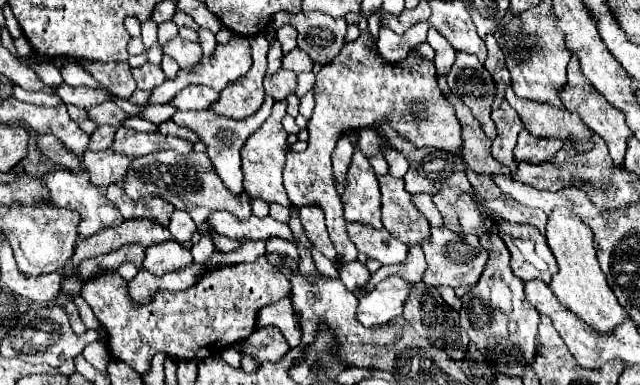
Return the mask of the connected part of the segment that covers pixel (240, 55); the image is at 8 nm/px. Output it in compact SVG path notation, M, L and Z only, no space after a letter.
M232 37L226 45L216 47L212 59L206 59L204 63L198 63L192 71L180 69L176 79L164 81L160 87L156 87L150 95L150 103L154 103L154 105L156 103L170 103L188 85L206 85L206 87L212 87L216 91L222 91L230 81L236 81L236 79L244 77L250 67L252 67L252 49L250 49L248 39L246 37Z

